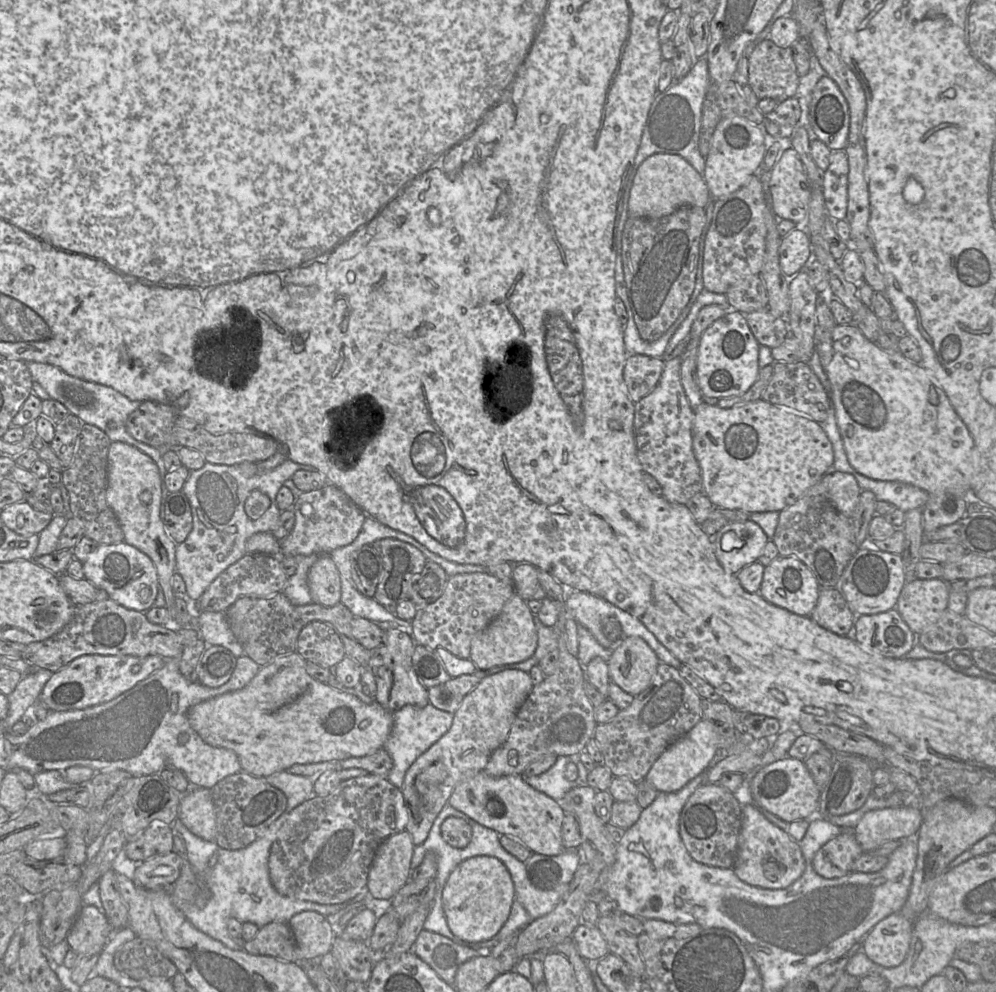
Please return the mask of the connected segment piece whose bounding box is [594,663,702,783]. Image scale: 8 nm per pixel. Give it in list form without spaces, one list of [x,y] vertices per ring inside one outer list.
[[[660,663],[649,687],[636,695],[628,708],[596,727],[594,740],[604,756],[604,765],[614,777],[636,783],[644,780],[663,751],[702,720],[701,700],[678,669]]]

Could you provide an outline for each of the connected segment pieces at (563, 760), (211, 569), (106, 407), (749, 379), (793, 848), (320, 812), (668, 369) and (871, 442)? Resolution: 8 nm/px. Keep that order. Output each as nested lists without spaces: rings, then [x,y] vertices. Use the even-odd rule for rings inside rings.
[[[579,754],[559,756],[555,764],[548,771],[537,776],[525,777],[525,781],[536,790],[558,801],[571,789],[588,786],[587,781],[576,786],[576,781],[569,781],[565,777],[567,764],[572,762],[577,764],[580,762],[579,757]]]
[[[286,459],[280,466],[255,476],[246,476],[240,471],[237,465],[219,465],[207,463],[199,470],[190,472],[188,479],[182,489],[186,495],[192,510],[193,527],[186,540],[176,546],[176,573],[178,573],[186,586],[186,594],[194,600],[197,600],[209,587],[209,585],[229,566],[236,563],[246,552],[246,541],[252,535],[259,532],[270,532],[276,529],[280,514],[282,511],[277,506],[277,493],[286,480],[298,470],[317,471],[311,465],[299,464]],[[253,491],[260,491],[266,494],[271,501],[267,512],[259,519],[252,520],[245,513],[245,502]]]
[[[28,362],[26,364],[34,381],[33,395],[39,397],[42,401],[51,398],[63,403],[71,414],[77,416],[83,423],[100,428],[112,442],[124,442],[140,451],[143,450],[155,457],[157,456],[164,466],[161,449],[136,440],[126,430],[128,418],[139,408],[142,401],[132,400],[110,386],[70,375],[51,364],[39,362]]]
[[[736,311],[715,321],[701,336],[698,348],[698,384],[705,401],[745,394],[759,375],[759,349],[743,313]]]
[[[746,804],[742,805],[742,824],[736,859],[731,868],[746,884],[764,889],[783,889],[802,875],[805,859],[798,842],[771,823],[756,804]]]
[[[366,774],[350,778],[340,782],[337,788],[326,796],[315,796],[304,801],[289,812],[287,820],[280,828],[275,841],[273,842],[268,860],[269,876],[275,890],[289,898],[302,901],[312,901],[319,904],[341,904],[356,897],[361,892],[367,892],[368,874],[374,859],[375,852],[380,843],[389,836],[405,830],[408,822],[408,813],[405,806],[403,794],[386,777],[375,774]]]
[[[681,357],[668,359],[655,389],[635,403],[634,434],[637,457],[644,472],[658,481],[667,501],[685,505],[694,495],[703,493],[703,482],[693,451],[695,411],[681,383],[681,363]]]
[[[855,323],[850,325],[836,325],[828,332],[823,342],[818,343],[821,365],[830,381],[830,391],[833,410],[836,416],[837,425],[843,441],[844,449],[851,466],[860,474],[875,480],[898,481],[916,486],[929,494],[953,493],[964,495],[971,489],[974,476],[980,469],[980,456],[974,440],[966,425],[953,409],[946,393],[932,375],[920,364],[906,359],[900,351],[886,352],[870,341],[861,332]]]

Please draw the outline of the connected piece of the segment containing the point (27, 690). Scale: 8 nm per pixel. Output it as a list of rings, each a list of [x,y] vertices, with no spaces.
[[[33,668],[32,672],[23,675],[14,691],[7,695],[9,710],[6,718],[2,720],[6,731],[9,732],[25,711],[40,697],[44,686],[53,674],[44,668]]]

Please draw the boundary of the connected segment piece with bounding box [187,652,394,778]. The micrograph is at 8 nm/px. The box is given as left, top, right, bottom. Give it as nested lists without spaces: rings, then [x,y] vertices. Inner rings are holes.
[[[297,652],[279,656],[270,663],[261,666],[254,678],[242,689],[227,692],[192,706],[188,712],[188,720],[192,729],[209,745],[227,748],[234,751],[240,761],[243,772],[257,777],[267,777],[273,773],[286,771],[295,764],[309,764],[326,761],[342,761],[350,757],[362,757],[382,749],[393,726],[393,712],[381,707],[377,702],[362,702],[357,696],[347,691],[336,690],[326,683],[312,678],[306,671],[306,660]]]

